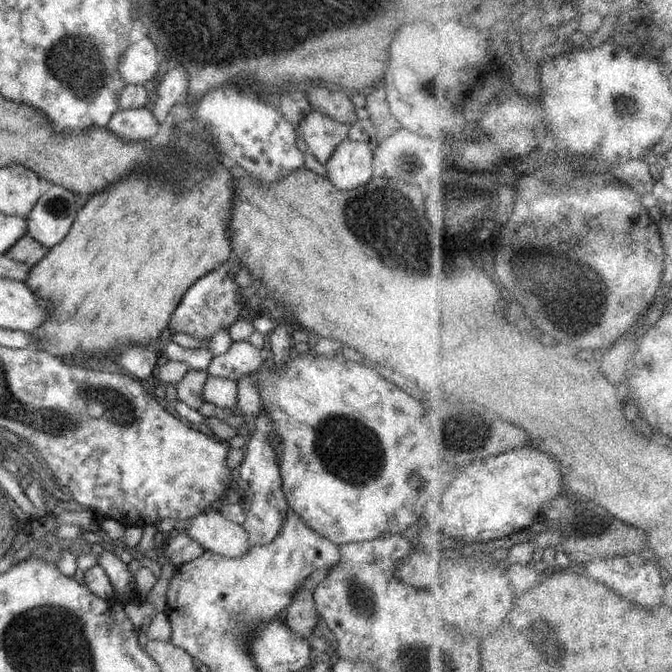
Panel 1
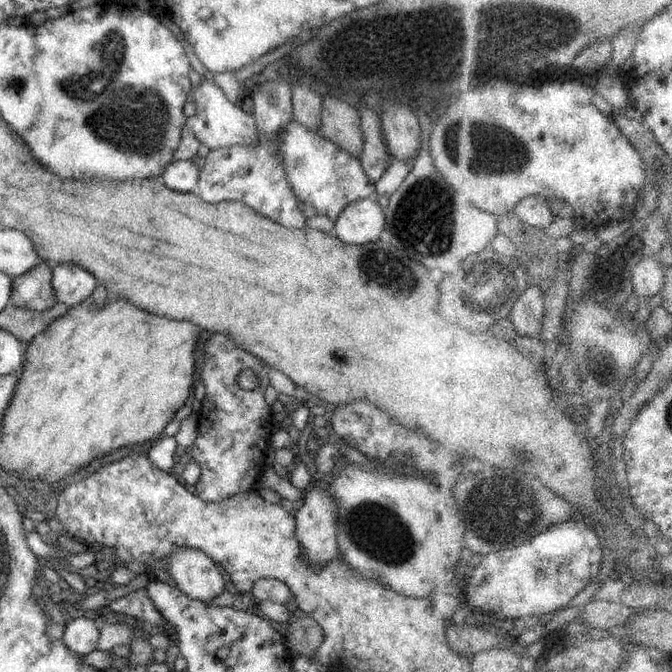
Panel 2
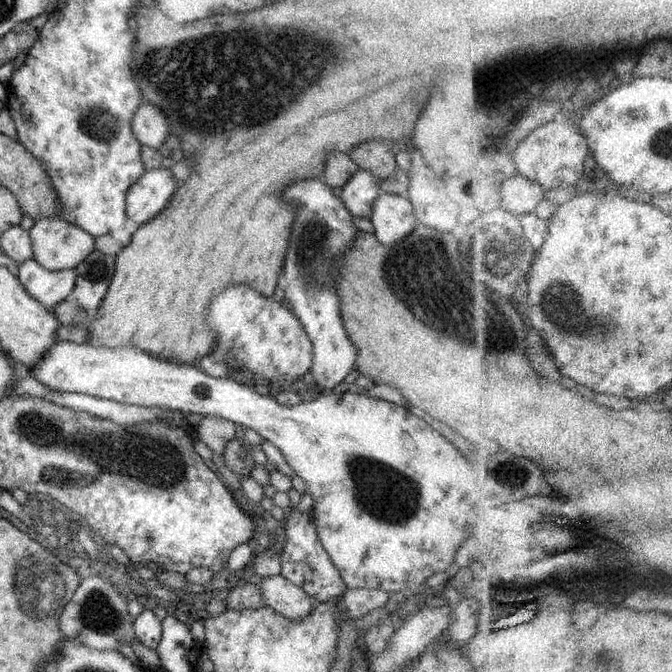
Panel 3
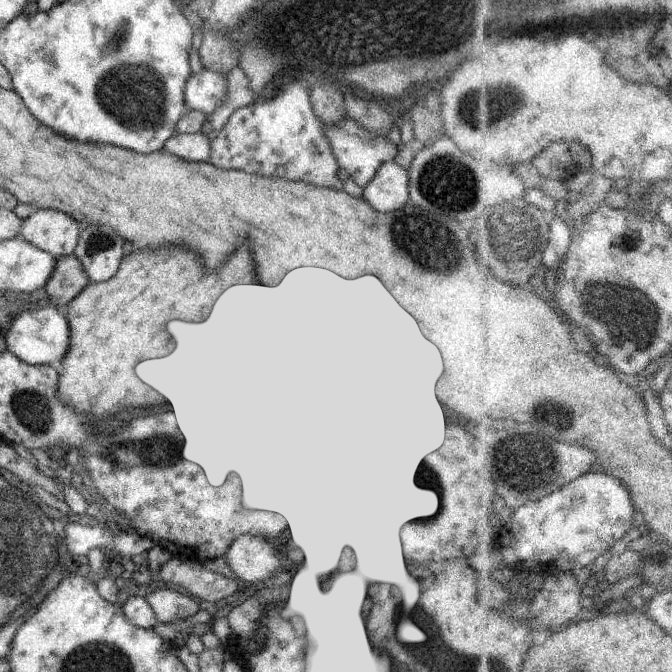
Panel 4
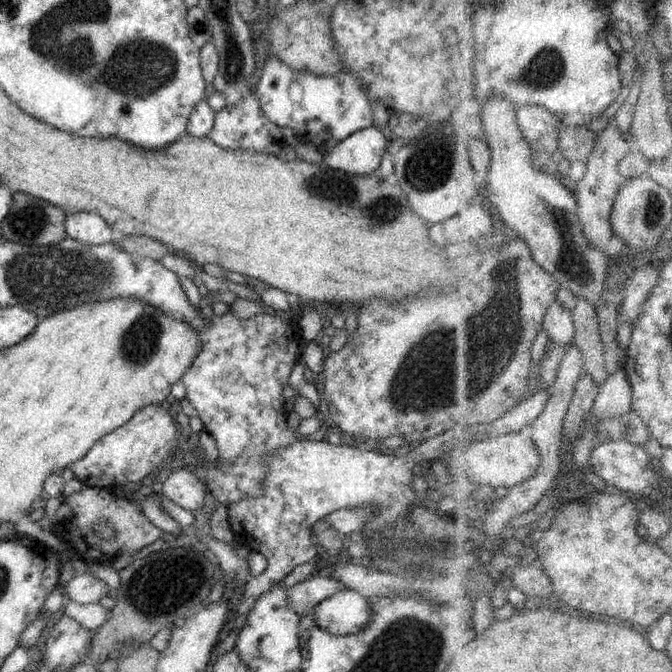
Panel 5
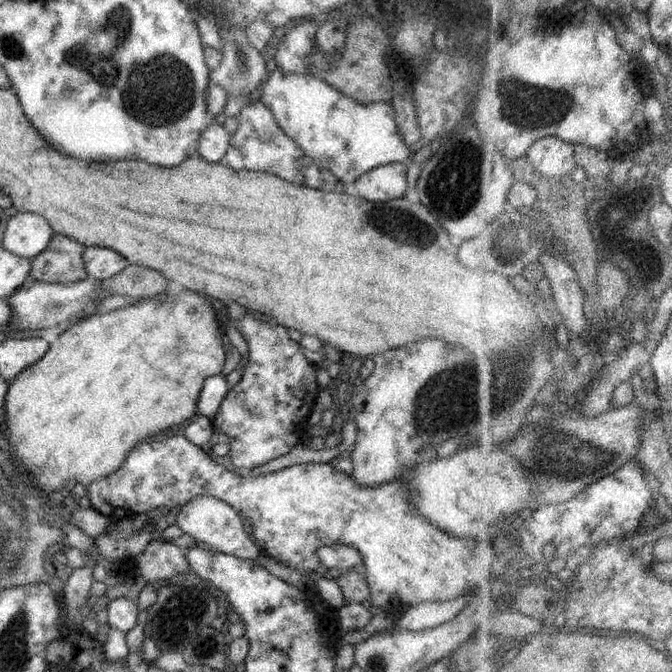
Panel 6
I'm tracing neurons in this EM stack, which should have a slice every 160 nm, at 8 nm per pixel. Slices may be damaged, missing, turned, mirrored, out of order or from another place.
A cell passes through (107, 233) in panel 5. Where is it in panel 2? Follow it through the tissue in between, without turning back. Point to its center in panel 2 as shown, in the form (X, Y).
(72, 285)

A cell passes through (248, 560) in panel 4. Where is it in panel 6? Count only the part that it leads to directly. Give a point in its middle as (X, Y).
(205, 519)

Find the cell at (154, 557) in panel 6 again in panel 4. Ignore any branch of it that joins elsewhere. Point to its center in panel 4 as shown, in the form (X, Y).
(206, 586)

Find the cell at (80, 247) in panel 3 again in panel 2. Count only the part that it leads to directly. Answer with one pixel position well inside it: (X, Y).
(8, 251)

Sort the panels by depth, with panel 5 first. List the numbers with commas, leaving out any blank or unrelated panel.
5, 6, 2, 4, 1, 3

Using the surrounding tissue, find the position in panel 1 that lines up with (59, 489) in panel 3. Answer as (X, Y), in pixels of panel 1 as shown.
(12, 431)

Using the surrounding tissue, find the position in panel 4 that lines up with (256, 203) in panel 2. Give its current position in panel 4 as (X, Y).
(279, 170)

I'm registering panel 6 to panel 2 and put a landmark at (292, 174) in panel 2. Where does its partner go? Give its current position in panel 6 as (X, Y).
(316, 139)

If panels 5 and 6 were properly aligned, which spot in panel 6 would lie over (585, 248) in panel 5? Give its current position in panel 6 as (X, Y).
(603, 271)

